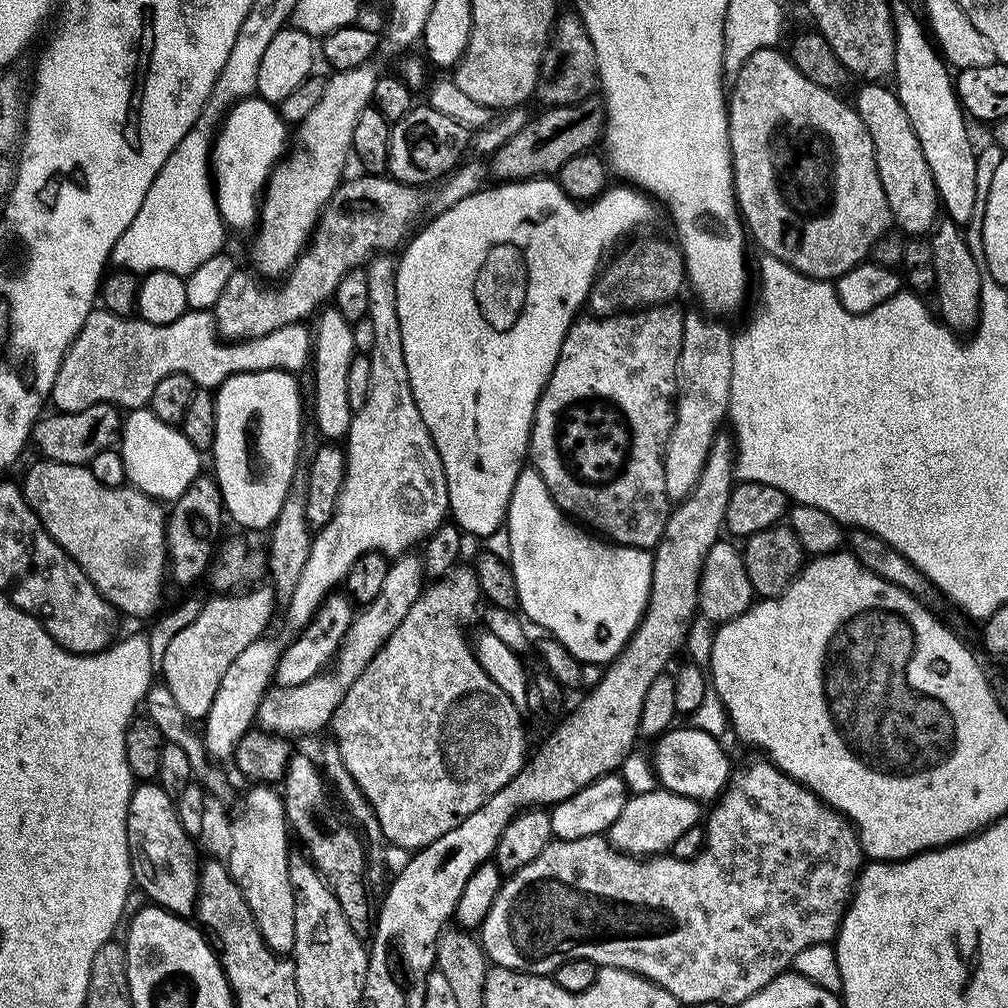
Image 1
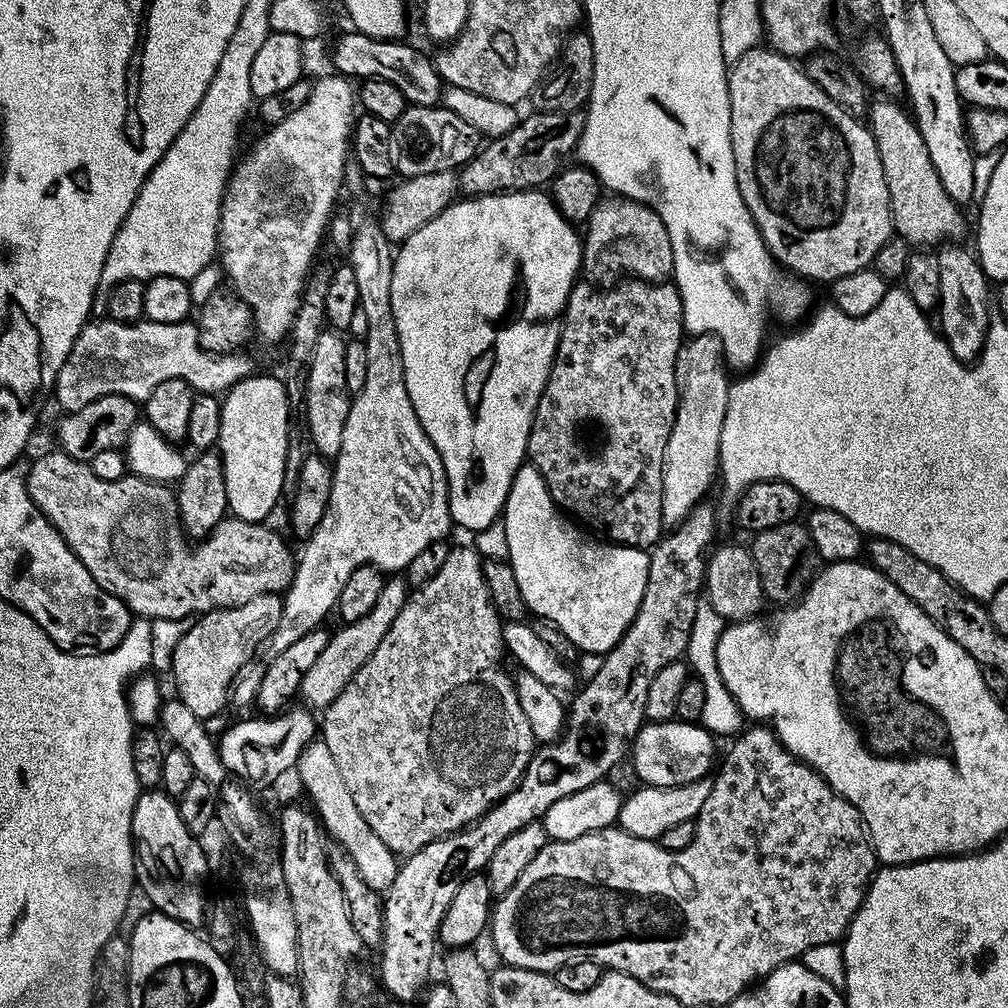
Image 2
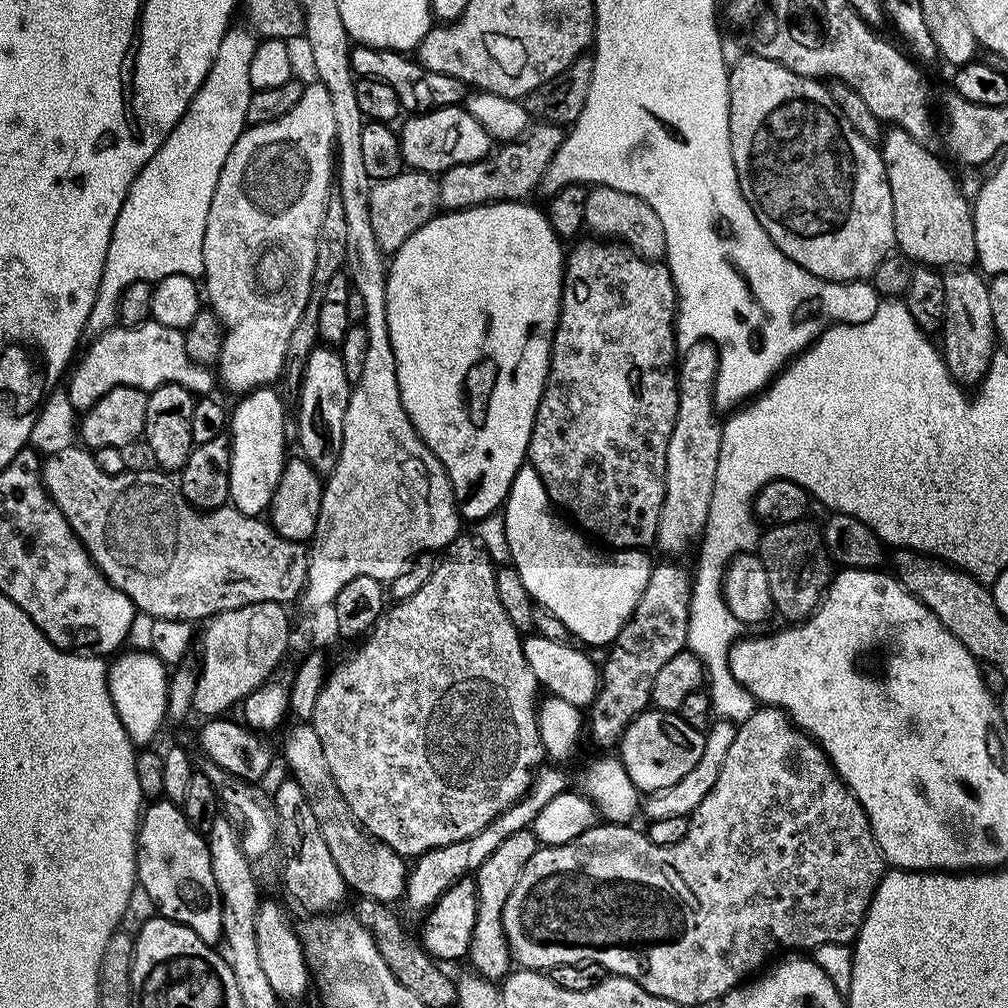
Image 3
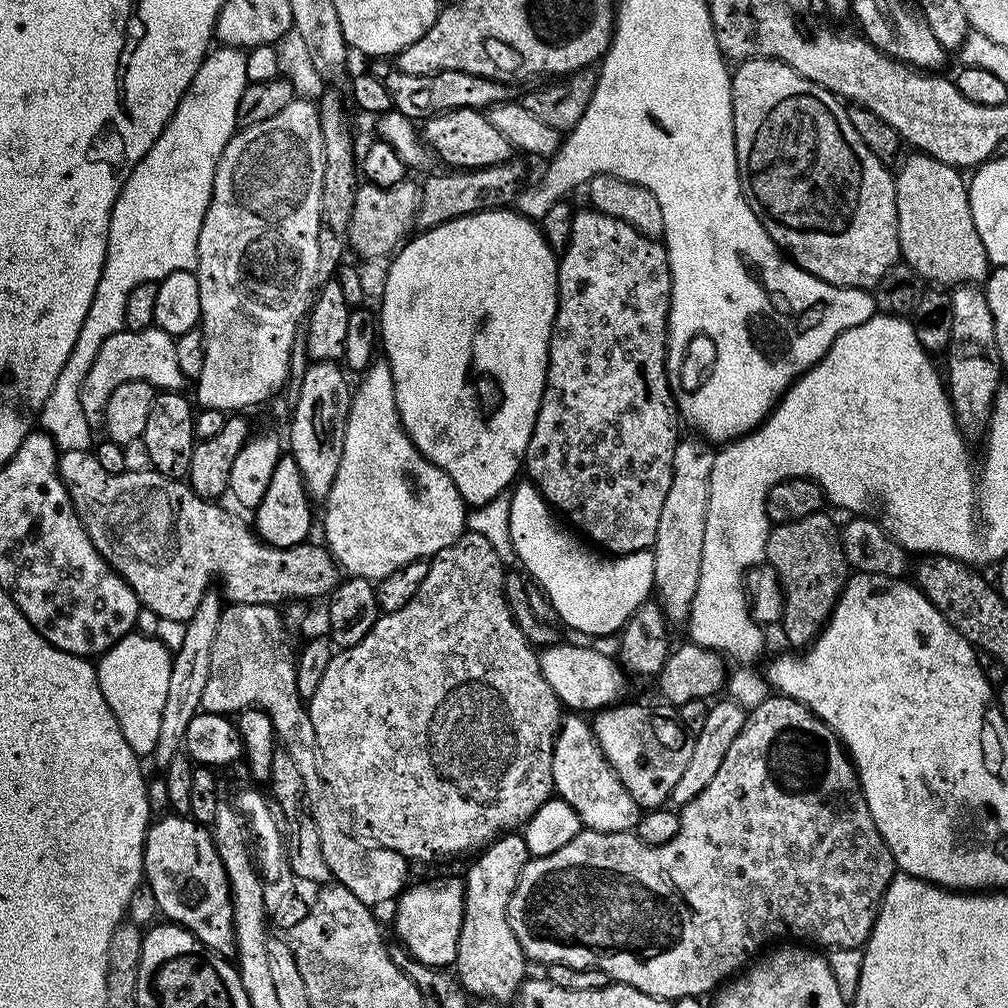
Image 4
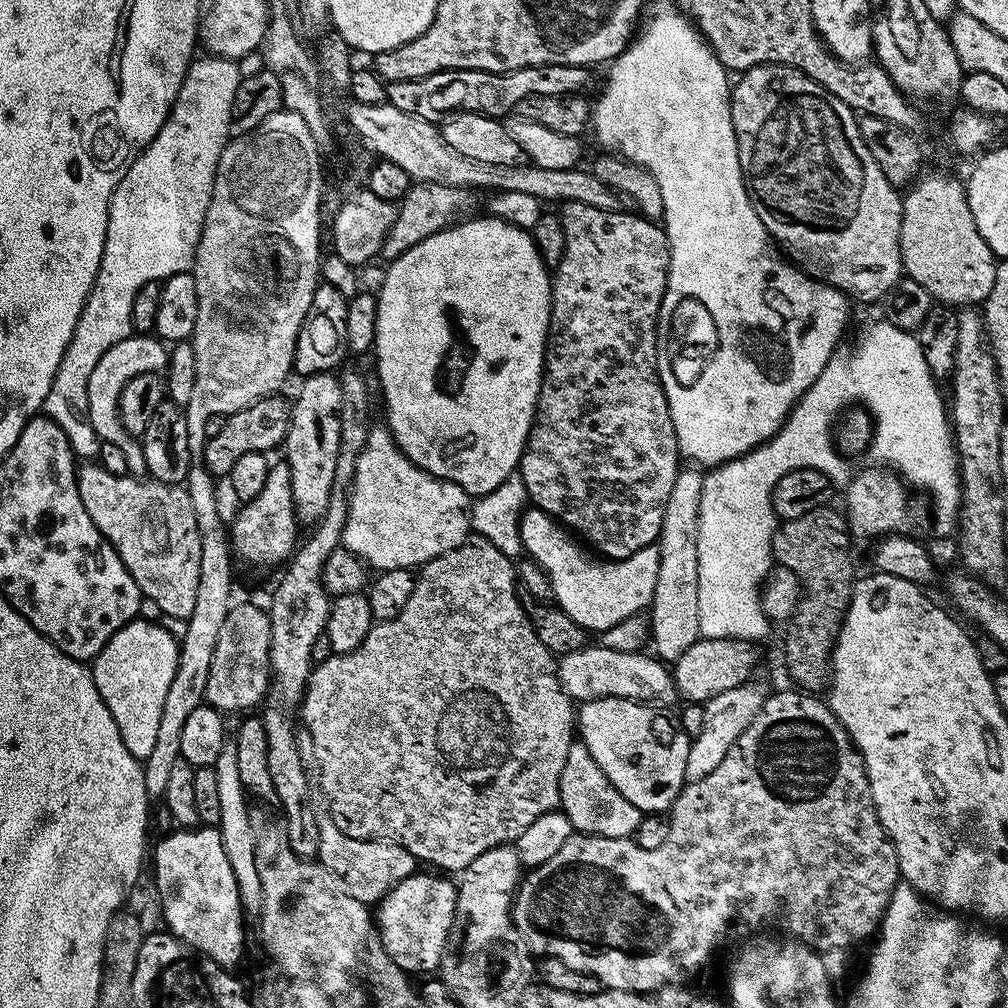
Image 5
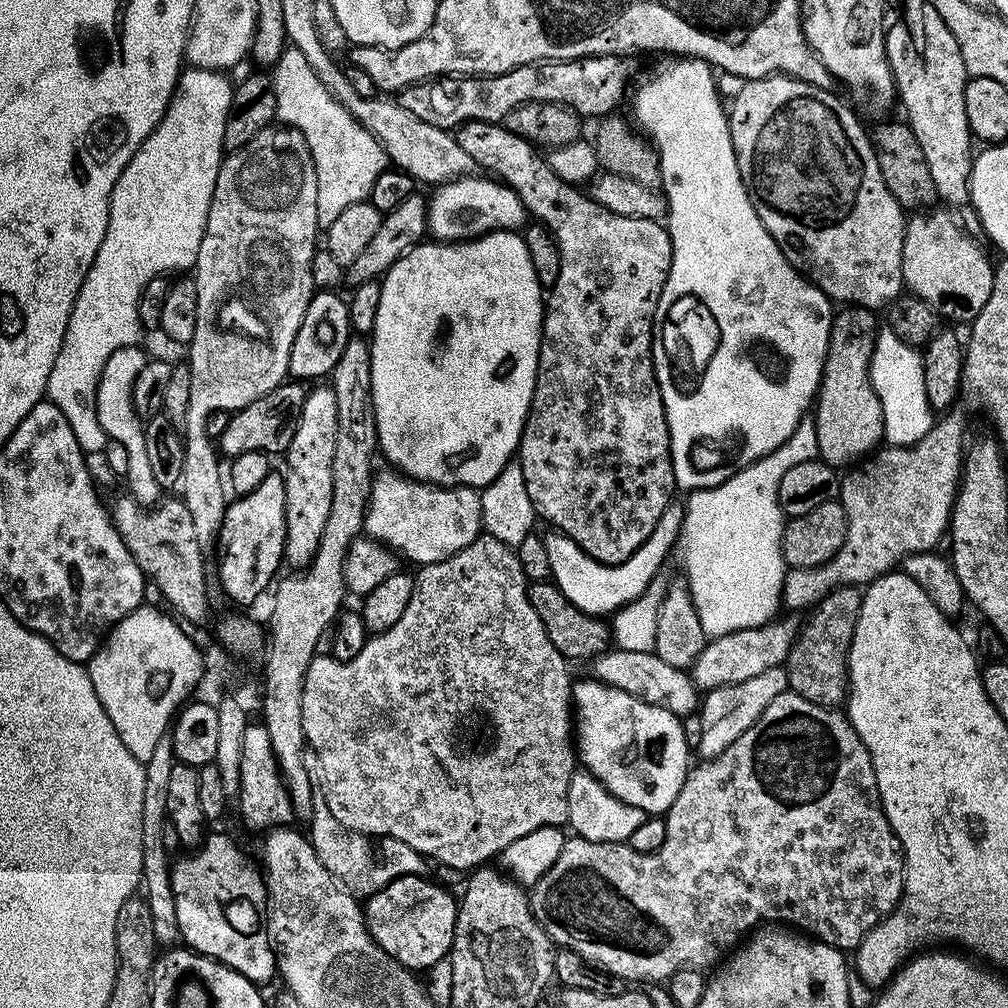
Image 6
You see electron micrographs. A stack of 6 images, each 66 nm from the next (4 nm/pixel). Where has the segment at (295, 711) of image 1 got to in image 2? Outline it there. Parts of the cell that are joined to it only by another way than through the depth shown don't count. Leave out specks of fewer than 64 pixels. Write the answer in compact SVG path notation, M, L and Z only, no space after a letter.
M401 578L385 579L382 586L382 594L378 594L370 614L366 618L358 618L358 622L350 622L340 626L340 629L329 635L326 642L326 650L318 654L314 666L306 672L300 682L300 696L309 707L316 710L323 710L330 702L348 685L350 678L358 672L365 662L378 650L378 642L386 638L386 630L394 624L394 618L398 618L398 610L408 601L410 595L410 585L407 579Z

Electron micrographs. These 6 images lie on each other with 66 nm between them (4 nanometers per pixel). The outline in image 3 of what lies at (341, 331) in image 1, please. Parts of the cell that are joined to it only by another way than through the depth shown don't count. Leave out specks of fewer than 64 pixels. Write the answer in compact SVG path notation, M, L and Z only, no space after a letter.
M332 346L315 347L306 362L301 384L298 448L310 466L321 474L332 472L338 462L338 454L342 454L342 426L346 422L346 406L350 402L352 389L339 351Z

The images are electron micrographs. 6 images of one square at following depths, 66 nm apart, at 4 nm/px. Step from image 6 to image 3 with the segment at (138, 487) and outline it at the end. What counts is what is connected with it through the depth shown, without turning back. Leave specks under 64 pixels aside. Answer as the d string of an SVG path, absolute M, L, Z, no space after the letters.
M145 322L139 324L137 328L113 326L107 332L95 337L91 343L88 349L87 347L83 349L84 357L82 352L67 377L68 397L80 414L93 408L98 398L102 398L102 394L123 384L144 382L140 380L184 382L194 371L194 365L186 354L183 331L178 328L162 326L155 322Z

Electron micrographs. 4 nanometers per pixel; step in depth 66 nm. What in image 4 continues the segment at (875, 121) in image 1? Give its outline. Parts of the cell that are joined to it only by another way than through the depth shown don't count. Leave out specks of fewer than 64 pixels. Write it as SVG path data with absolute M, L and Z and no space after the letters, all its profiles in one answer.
M923 154L905 155L899 161L900 169L895 169L894 179L896 181L896 213L898 214L898 242L900 243L900 254L903 263L909 268L913 268L921 281L927 282L932 286L976 286L987 277L990 271L986 246L982 246L982 238L978 238L978 226L974 226L974 214L970 210L970 198L968 197L968 184L966 183L957 169L950 167L948 164L938 162L933 156Z

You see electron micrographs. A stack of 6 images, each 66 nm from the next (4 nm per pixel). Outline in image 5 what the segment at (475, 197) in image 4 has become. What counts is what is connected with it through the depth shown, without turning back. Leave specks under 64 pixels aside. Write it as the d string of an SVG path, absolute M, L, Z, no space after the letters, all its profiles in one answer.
M414 182L410 190L406 190L406 194L396 204L394 224L390 226L386 234L379 255L385 257L385 261L391 262L402 254L406 254L406 250L418 246L418 242L438 234L444 228L449 227L455 218L465 215L463 212L471 206L472 196L474 192L471 188L438 186L438 182Z

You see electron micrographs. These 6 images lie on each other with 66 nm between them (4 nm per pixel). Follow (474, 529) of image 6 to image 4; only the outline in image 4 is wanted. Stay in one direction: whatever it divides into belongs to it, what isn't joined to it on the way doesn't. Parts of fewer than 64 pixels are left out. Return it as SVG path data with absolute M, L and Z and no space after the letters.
M383 358L373 359L368 365L366 371L359 377L360 385L355 385L352 394L352 405L348 411L348 421L344 431L344 449L342 450L342 462L338 466L338 474L334 478L334 486L330 486L330 494L323 501L324 507L324 540L329 552L332 553L332 559L348 576L361 576L367 580L377 582L386 578L394 570L405 567L413 560L423 560L437 556L446 546L450 546L466 530L465 515L466 505L462 494L458 494L458 486L438 466L434 466L421 454L414 446L414 442L404 432L404 427L398 414L398 402L394 394L394 378L390 374L388 361Z

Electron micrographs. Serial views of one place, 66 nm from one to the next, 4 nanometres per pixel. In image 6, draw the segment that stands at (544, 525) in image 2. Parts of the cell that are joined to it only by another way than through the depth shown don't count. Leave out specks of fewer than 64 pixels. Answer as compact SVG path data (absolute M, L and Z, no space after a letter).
M673 502L666 506L666 510L662 510L662 518L658 522L658 526L654 526L654 534L650 534L650 538L646 538L646 542L642 542L642 546L638 550L634 550L634 554L630 554L630 558L626 558L626 562L621 564L603 564L594 558L590 558L590 554L586 554L569 536L564 536L560 532L553 531L544 536L544 545L546 546L546 554L550 558L550 570L552 571L551 579L560 587L560 593L575 606L578 610L582 610L591 616L601 618L607 617L609 614L615 614L631 602L636 600L647 588L652 581L661 575L660 567L664 564L664 559L668 556L668 551L673 551L680 539L680 529L684 527L684 510L685 505L679 502Z

